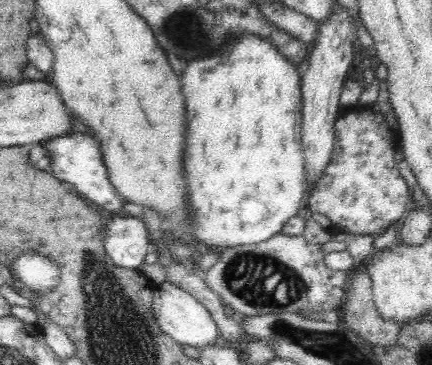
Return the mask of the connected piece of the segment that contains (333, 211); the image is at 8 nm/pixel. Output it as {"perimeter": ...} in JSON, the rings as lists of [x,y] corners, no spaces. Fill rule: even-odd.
{"perimeter":[[[370,107],[343,111],[334,129],[331,162],[314,184],[307,205],[312,213],[325,214],[345,232],[382,235],[393,222],[401,222],[411,204],[410,187],[395,161],[393,134],[382,112],[373,113]]]}

